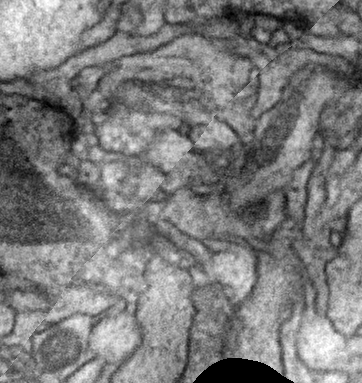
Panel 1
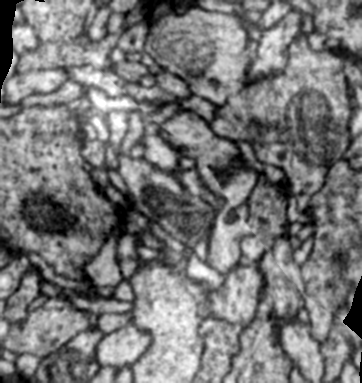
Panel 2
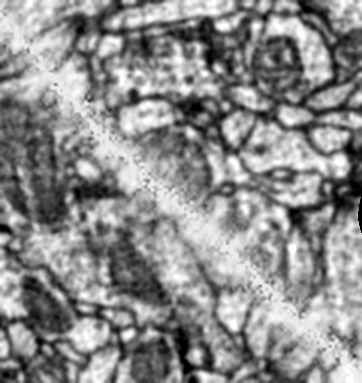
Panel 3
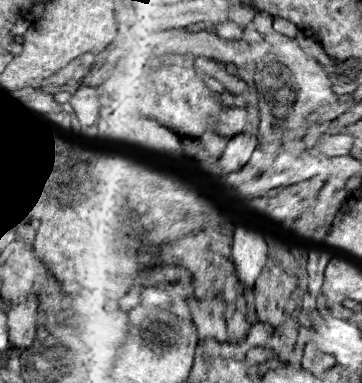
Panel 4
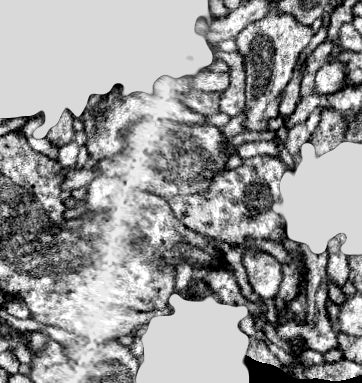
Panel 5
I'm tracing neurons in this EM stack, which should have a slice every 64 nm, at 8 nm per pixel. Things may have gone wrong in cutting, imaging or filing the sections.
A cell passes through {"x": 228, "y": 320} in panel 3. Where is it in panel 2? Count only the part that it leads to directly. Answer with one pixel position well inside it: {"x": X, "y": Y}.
{"x": 237, "y": 302}

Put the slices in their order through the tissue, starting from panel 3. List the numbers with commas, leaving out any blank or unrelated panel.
3, 4, 5, 1, 2

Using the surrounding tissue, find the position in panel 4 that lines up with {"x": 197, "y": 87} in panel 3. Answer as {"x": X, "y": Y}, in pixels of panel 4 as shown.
{"x": 196, "y": 109}

